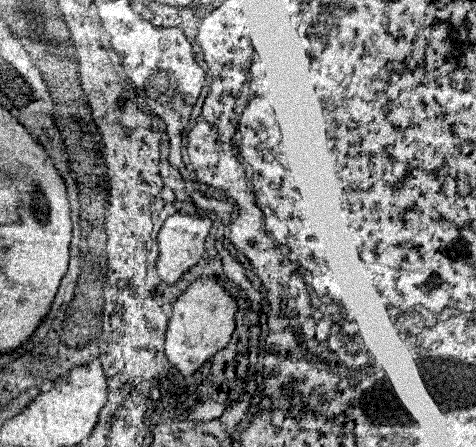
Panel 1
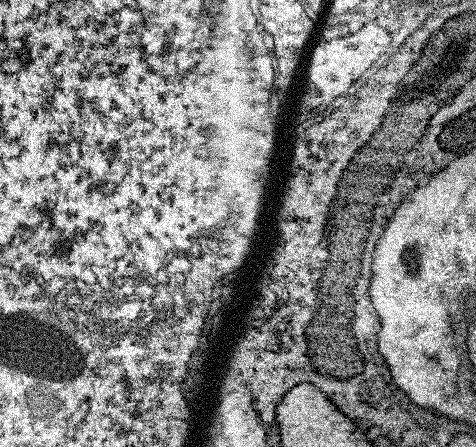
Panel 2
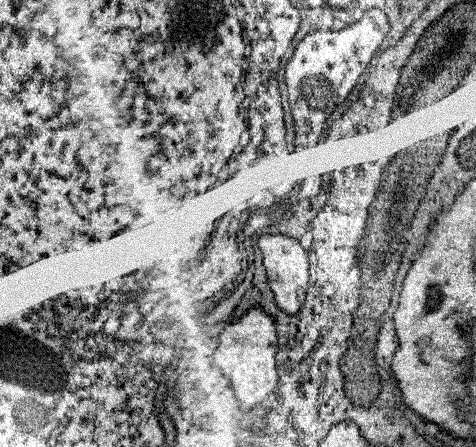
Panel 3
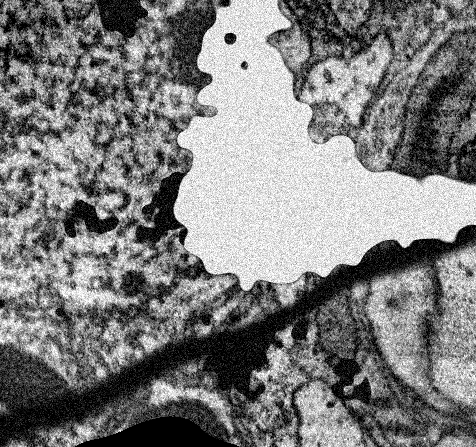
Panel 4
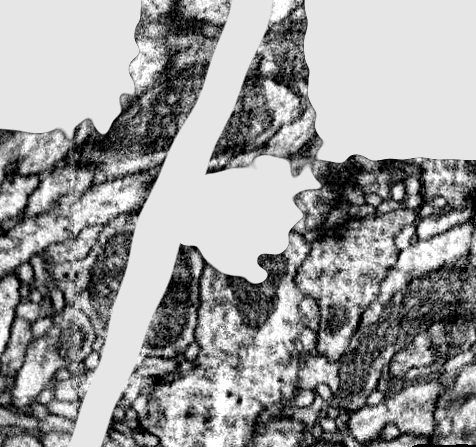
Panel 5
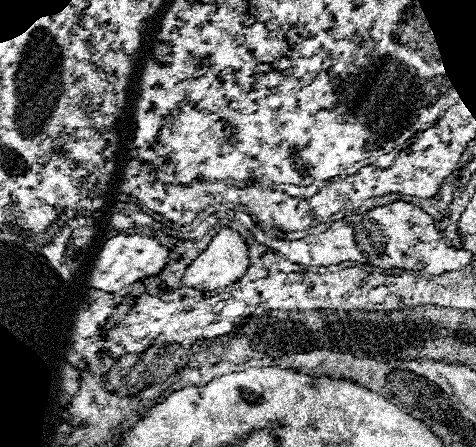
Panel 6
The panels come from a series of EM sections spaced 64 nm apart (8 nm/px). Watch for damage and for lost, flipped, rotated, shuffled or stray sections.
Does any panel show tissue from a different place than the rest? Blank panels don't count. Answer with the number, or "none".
5

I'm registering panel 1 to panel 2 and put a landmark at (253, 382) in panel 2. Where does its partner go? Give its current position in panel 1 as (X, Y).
(135, 378)

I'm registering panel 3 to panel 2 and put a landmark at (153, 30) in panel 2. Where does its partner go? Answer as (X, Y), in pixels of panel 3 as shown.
(128, 24)

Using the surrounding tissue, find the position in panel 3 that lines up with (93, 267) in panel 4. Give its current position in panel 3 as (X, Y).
(78, 229)

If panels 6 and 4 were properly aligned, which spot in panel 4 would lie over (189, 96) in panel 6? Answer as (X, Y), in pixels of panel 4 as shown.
(128, 216)

